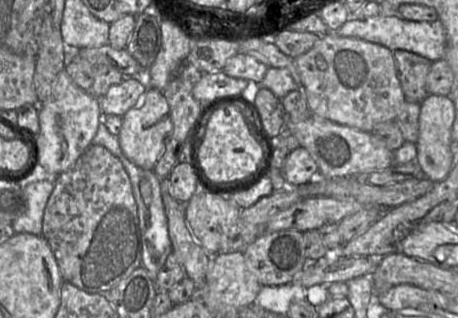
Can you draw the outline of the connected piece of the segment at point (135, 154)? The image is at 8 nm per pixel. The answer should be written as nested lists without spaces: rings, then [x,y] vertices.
[[[148,87],[144,98],[135,107],[129,109],[122,118],[118,138],[123,154],[136,166],[145,170],[154,170],[164,150],[165,140],[173,131],[170,107],[163,91]]]

